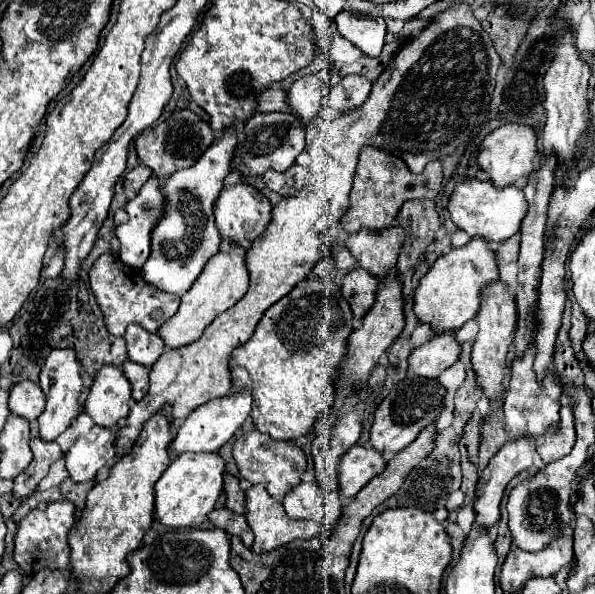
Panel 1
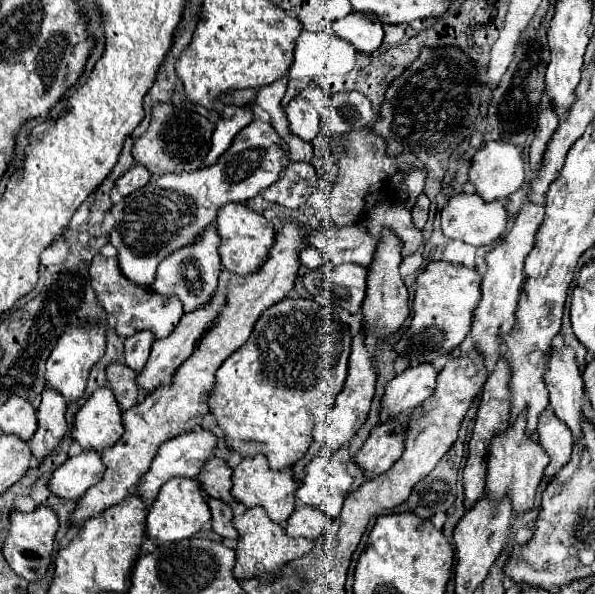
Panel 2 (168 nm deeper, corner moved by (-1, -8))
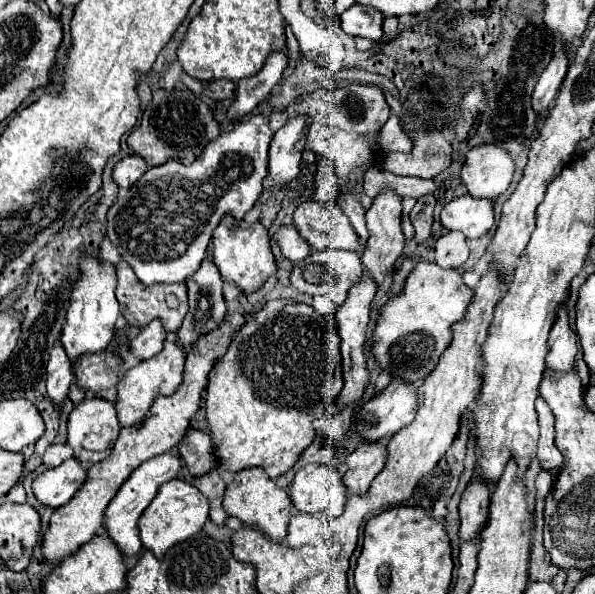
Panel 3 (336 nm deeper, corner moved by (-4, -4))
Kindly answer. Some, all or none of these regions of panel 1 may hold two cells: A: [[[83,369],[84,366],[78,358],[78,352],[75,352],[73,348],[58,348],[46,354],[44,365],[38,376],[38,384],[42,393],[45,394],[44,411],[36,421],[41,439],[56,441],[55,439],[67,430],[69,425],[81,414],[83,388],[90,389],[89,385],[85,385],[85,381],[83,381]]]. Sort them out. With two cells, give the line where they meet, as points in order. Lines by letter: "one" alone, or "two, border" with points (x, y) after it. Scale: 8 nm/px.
A: one

